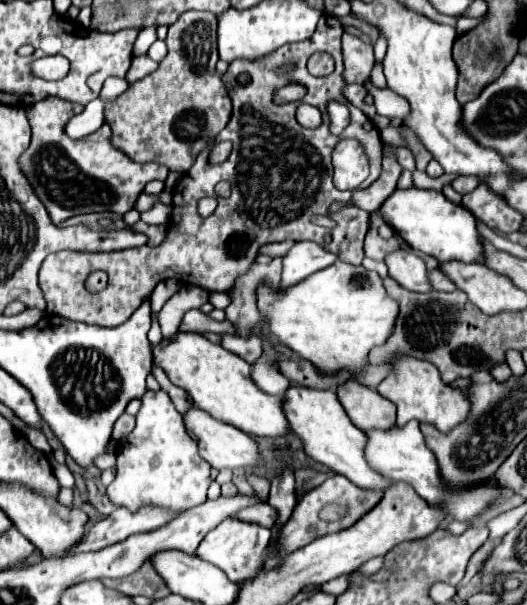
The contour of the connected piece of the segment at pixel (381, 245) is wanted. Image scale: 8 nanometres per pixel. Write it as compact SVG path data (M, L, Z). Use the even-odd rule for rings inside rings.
M370 230L366 234L366 240L364 240L364 252L368 258L374 258L374 260L382 260L388 252L400 248L400 242L396 238L380 238L376 230Z

